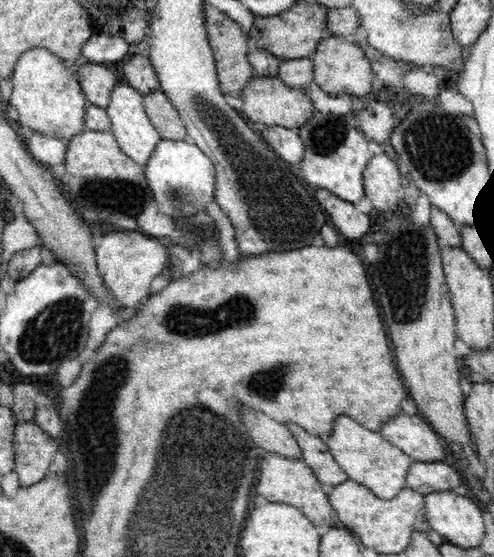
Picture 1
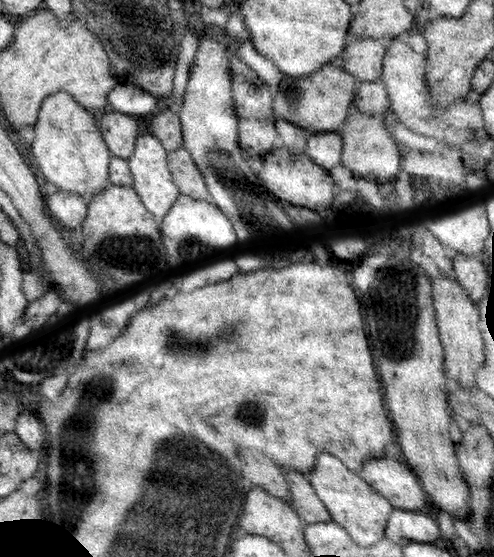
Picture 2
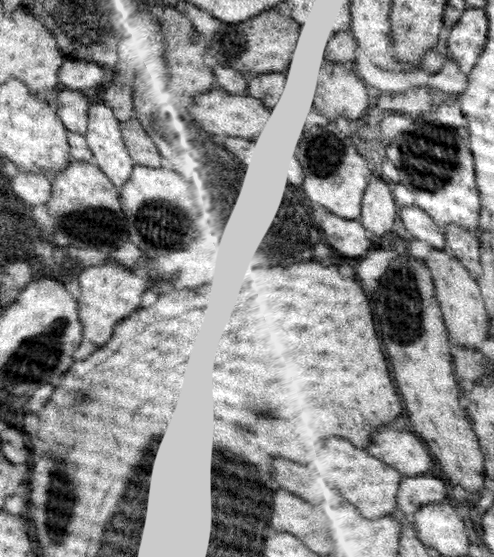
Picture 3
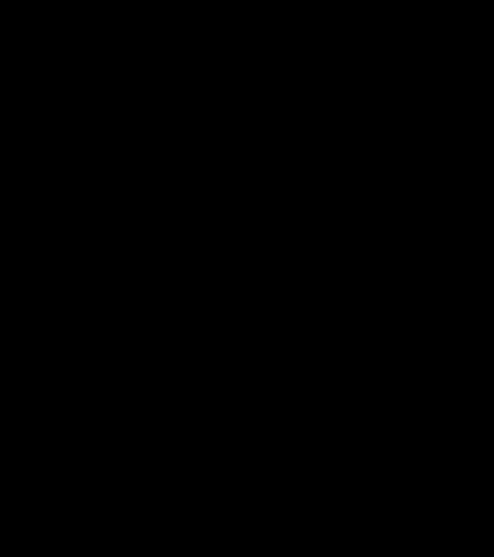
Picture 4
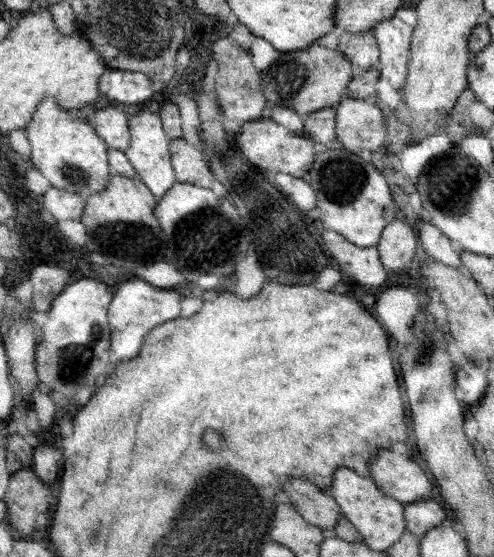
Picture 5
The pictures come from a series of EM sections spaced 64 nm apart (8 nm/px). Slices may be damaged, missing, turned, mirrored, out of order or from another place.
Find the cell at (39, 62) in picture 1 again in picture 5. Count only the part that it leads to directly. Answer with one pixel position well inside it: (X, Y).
(74, 157)

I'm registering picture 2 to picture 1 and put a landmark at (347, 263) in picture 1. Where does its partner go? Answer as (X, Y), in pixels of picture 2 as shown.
(340, 288)

